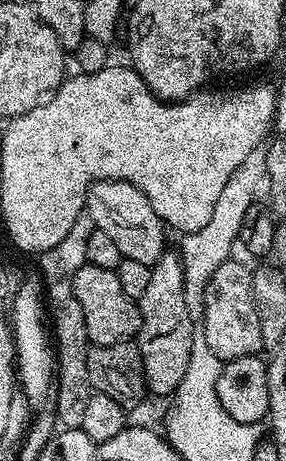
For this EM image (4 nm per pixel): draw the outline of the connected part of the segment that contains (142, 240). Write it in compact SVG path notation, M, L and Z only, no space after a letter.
M98 180L86 192L85 215L92 218L95 228L110 235L120 249L120 254L132 262L144 262L153 266L167 251L167 229L162 219L152 210L152 202L136 186L127 180Z

